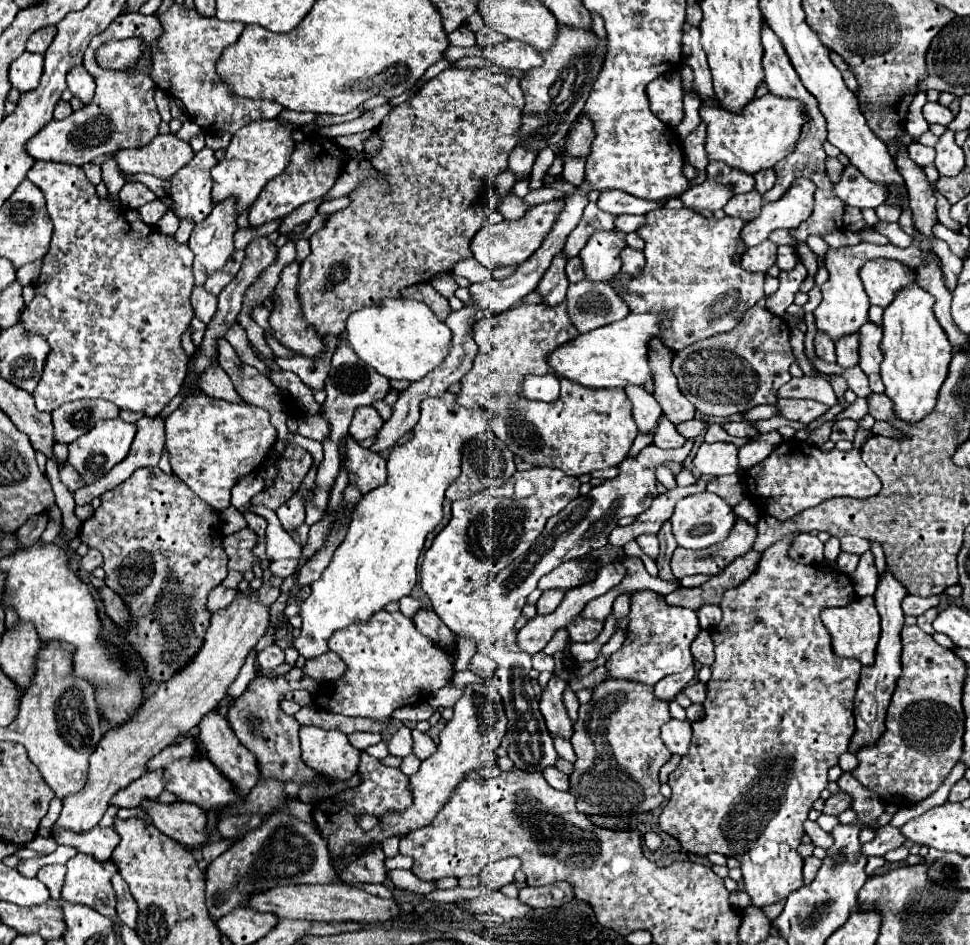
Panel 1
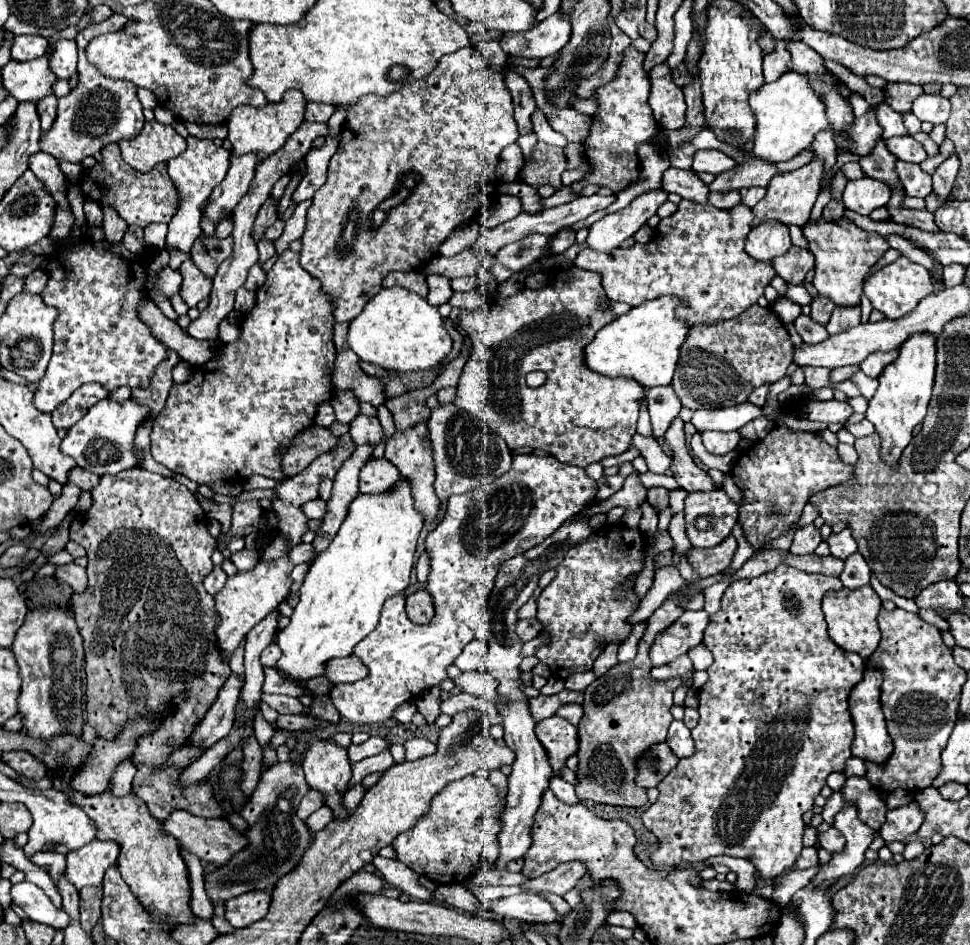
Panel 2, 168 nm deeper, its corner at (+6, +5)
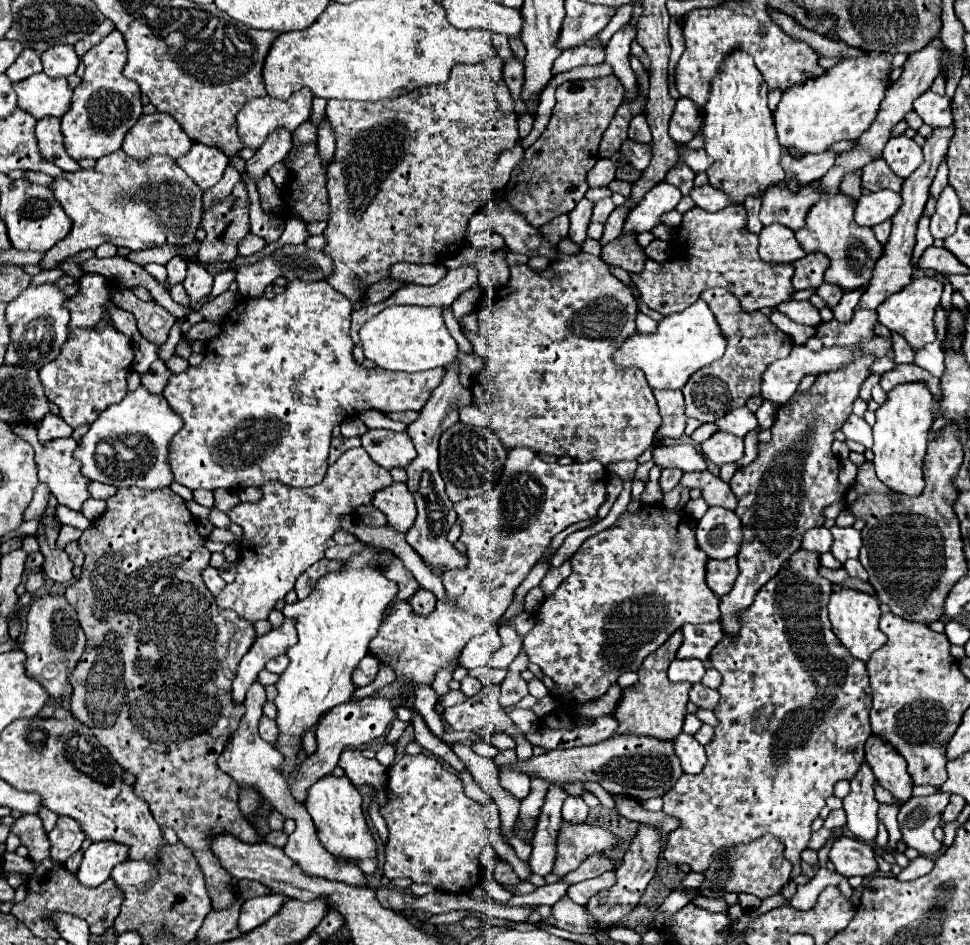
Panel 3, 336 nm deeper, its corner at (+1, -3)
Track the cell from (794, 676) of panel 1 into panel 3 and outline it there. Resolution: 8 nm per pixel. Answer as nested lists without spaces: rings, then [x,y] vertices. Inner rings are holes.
[[[797,550],[795,560],[789,560],[785,564],[785,568],[777,576],[773,576],[773,580],[769,580],[765,584],[765,588],[761,588],[761,592],[757,592],[755,602],[741,614],[741,630],[739,630],[737,638],[735,640],[723,638],[711,652],[711,666],[721,672],[723,684],[719,688],[721,702],[715,710],[715,716],[719,718],[719,726],[715,728],[713,740],[705,746],[707,766],[701,774],[695,774],[695,776],[683,774],[677,780],[675,788],[663,796],[663,800],[665,800],[663,810],[681,820],[681,826],[669,834],[667,846],[663,850],[663,856],[673,864],[689,864],[693,872],[705,872],[713,854],[729,850],[737,842],[757,840],[765,832],[775,834],[785,844],[785,858],[793,864],[799,864],[801,862],[799,854],[807,848],[807,842],[811,838],[811,822],[819,816],[819,810],[825,806],[825,798],[833,796],[835,782],[851,780],[855,776],[857,768],[861,766],[861,758],[865,754],[865,742],[871,736],[871,728],[869,728],[869,704],[871,704],[869,676],[865,672],[865,662],[853,658],[851,652],[843,644],[839,644],[839,638],[831,630],[831,622],[827,618],[827,604],[829,604],[829,596],[833,594],[833,584],[817,572],[817,566],[819,566],[819,554]]]

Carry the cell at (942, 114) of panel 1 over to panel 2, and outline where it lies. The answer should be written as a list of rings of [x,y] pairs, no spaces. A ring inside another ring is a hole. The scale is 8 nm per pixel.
[[[922,94],[914,100],[912,114],[916,114],[918,120],[944,124],[950,116],[950,100],[942,98],[940,94]]]

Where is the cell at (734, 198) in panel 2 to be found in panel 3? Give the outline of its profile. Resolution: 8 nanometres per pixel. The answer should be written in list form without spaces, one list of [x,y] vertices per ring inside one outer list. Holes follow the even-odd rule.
[[[705,184],[705,186],[695,186],[689,196],[693,198],[693,202],[695,202],[699,208],[703,208],[703,210],[707,210],[707,212],[719,212],[721,208],[727,208],[727,206],[731,204],[731,202],[727,200],[725,192],[719,192],[717,188],[713,188],[713,186],[709,186],[709,184]]]

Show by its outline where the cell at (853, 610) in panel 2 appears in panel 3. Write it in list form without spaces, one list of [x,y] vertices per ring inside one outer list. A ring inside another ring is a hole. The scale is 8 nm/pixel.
[[[841,588],[831,594],[829,620],[833,624],[833,632],[841,640],[841,644],[855,658],[863,662],[869,660],[871,652],[875,652],[885,644],[885,634],[879,630],[879,618],[881,618],[881,610],[879,610],[879,600],[875,596],[869,596],[859,590],[849,590],[849,588]]]

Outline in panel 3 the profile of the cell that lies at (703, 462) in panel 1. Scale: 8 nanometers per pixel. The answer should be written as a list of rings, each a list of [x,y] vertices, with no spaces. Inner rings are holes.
[[[715,432],[707,442],[701,444],[701,450],[705,458],[717,466],[737,462],[743,456],[743,438],[727,432]]]

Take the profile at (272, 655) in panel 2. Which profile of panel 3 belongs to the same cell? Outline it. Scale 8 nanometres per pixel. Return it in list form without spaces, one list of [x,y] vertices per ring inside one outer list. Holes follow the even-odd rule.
[[[285,654],[273,658],[273,660],[269,660],[269,662],[265,664],[265,668],[267,668],[269,672],[275,672],[275,674],[281,674],[287,666],[289,666],[289,658],[287,658]]]

